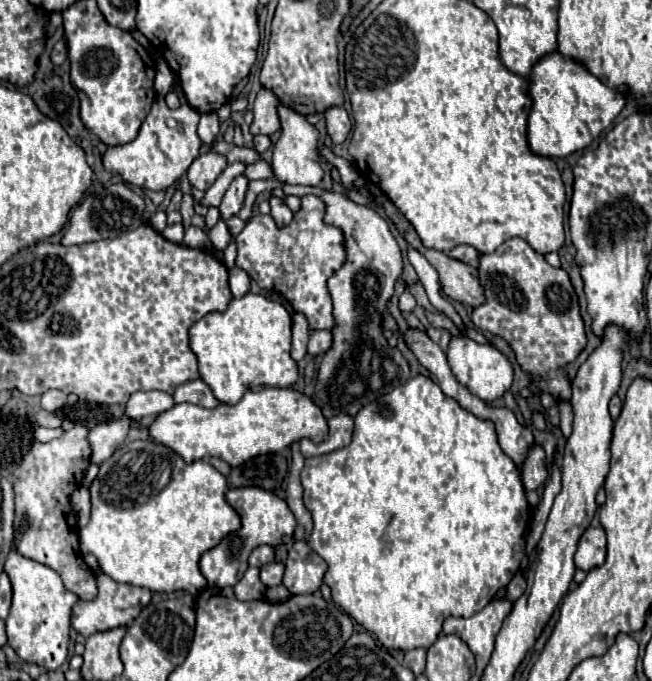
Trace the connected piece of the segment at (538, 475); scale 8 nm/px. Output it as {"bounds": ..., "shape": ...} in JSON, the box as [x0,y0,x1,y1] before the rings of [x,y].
{"bounds":[522,445,548,491],"shape":[[[534,445],[526,457],[526,463],[524,463],[522,485],[526,491],[536,491],[538,487],[544,485],[546,477],[548,477],[548,471],[546,471],[544,449],[540,445]]]}

